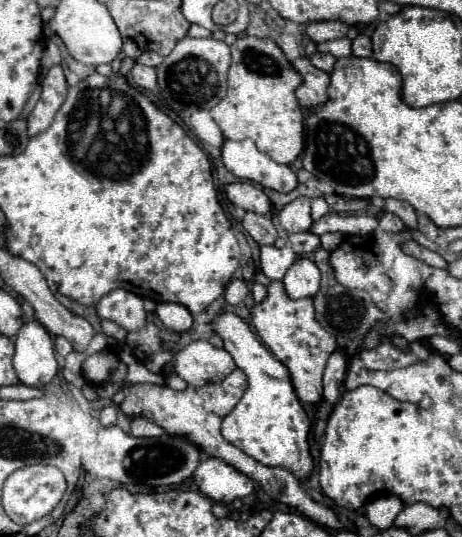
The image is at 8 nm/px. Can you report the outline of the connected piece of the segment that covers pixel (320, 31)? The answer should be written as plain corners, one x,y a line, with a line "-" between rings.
310,22
306,26
306,34
314,40
314,42
328,42
328,40
336,40
336,38
346,38
348,34
348,24
344,22

